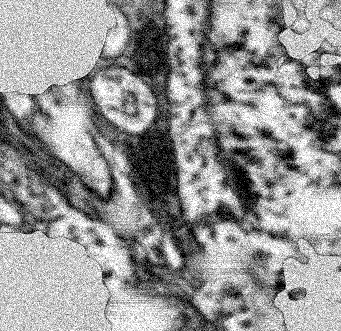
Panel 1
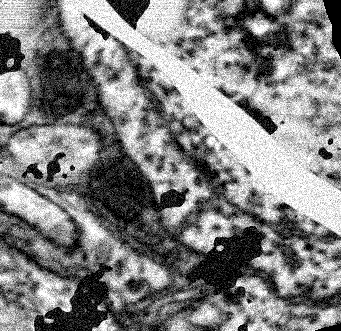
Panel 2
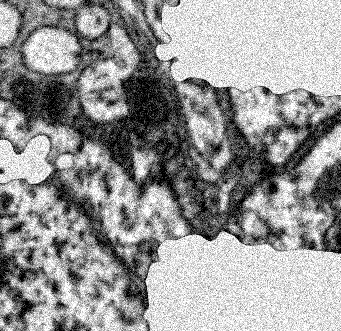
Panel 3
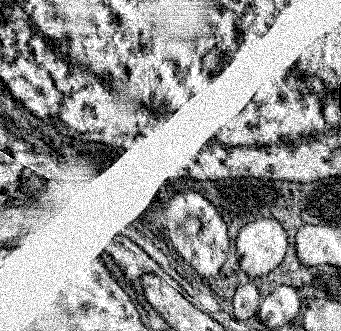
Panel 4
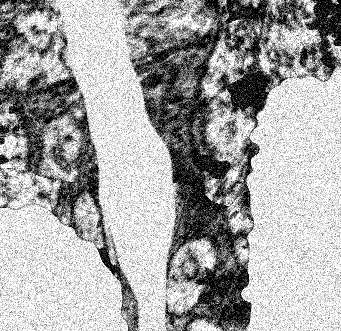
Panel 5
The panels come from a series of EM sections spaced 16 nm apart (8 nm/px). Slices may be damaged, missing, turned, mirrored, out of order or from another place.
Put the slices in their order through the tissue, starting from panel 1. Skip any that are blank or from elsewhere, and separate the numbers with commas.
1, 2, 3, 4, 5

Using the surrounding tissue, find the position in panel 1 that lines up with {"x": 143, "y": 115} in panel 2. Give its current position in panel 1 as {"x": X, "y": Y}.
{"x": 193, "y": 108}

